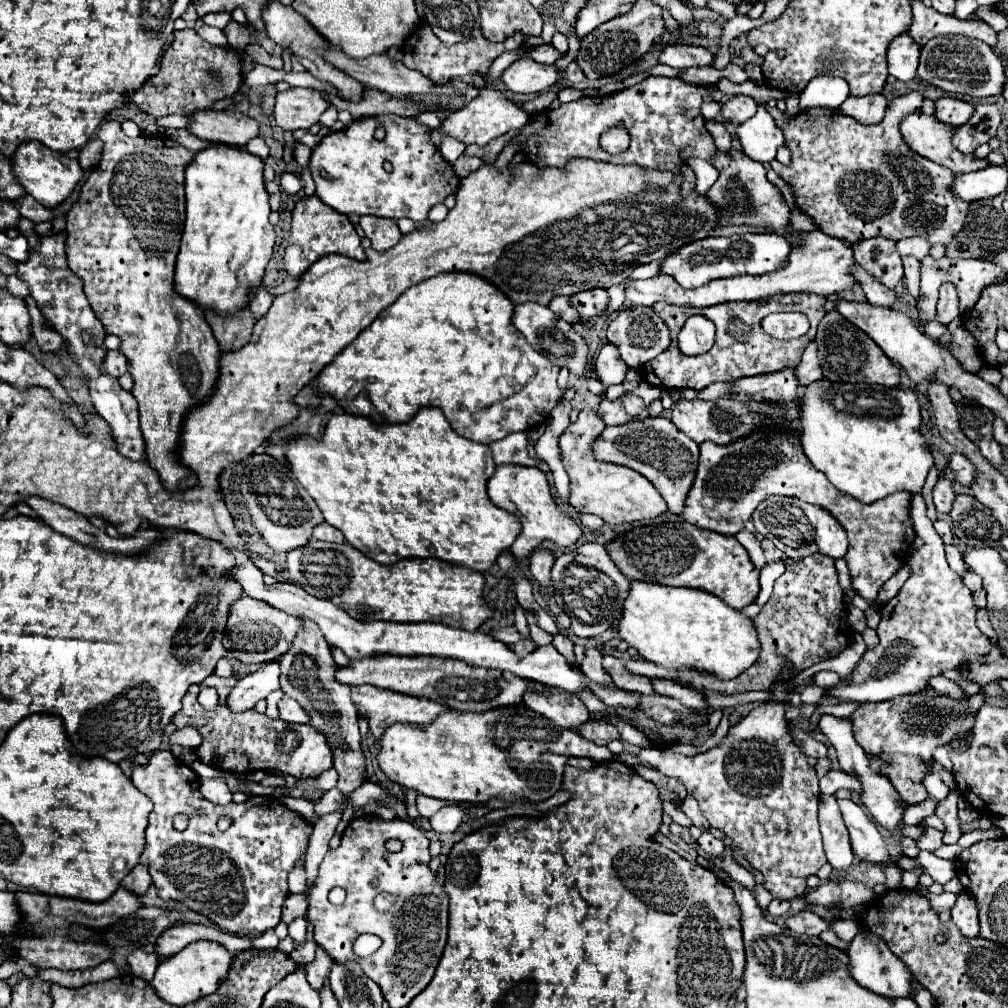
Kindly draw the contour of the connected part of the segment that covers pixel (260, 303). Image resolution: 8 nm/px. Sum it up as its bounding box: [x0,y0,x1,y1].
[250,287,272,321]

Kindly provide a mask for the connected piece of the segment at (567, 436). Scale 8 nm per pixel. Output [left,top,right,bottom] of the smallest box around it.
[560,409,668,525]

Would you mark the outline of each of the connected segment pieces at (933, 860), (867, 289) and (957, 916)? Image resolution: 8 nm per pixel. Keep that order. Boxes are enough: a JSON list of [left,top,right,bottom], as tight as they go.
[[898,851,956,885],[850,265,896,307],[952,891,980,937]]

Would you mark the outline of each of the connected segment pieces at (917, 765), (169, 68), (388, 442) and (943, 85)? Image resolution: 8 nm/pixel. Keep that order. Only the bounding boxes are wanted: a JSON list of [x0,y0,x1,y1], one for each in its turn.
[[848,687,974,805],[130,29,242,117],[286,407,522,573],[918,35,1006,99]]

